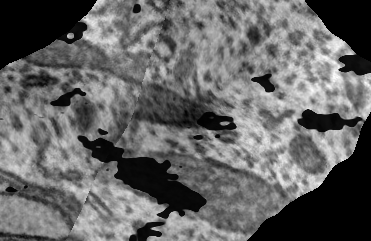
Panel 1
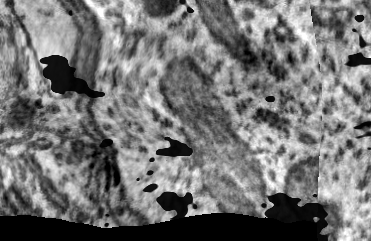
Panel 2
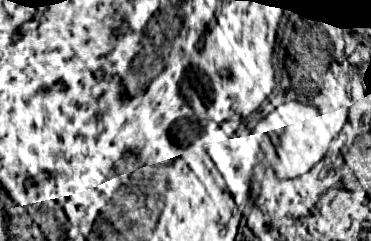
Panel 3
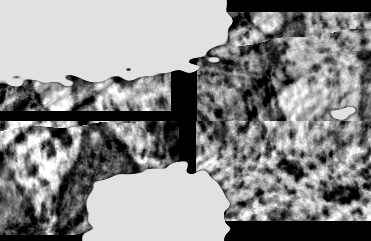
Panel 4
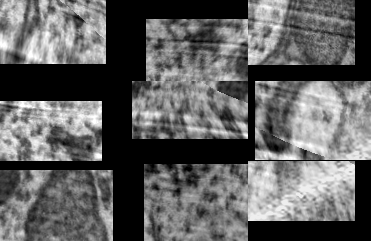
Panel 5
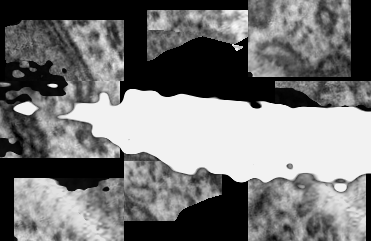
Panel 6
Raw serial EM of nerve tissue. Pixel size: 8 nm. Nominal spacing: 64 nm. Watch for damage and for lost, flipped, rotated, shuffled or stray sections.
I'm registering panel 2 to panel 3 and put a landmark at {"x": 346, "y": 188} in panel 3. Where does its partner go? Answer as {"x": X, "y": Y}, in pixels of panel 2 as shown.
{"x": 8, "y": 101}

